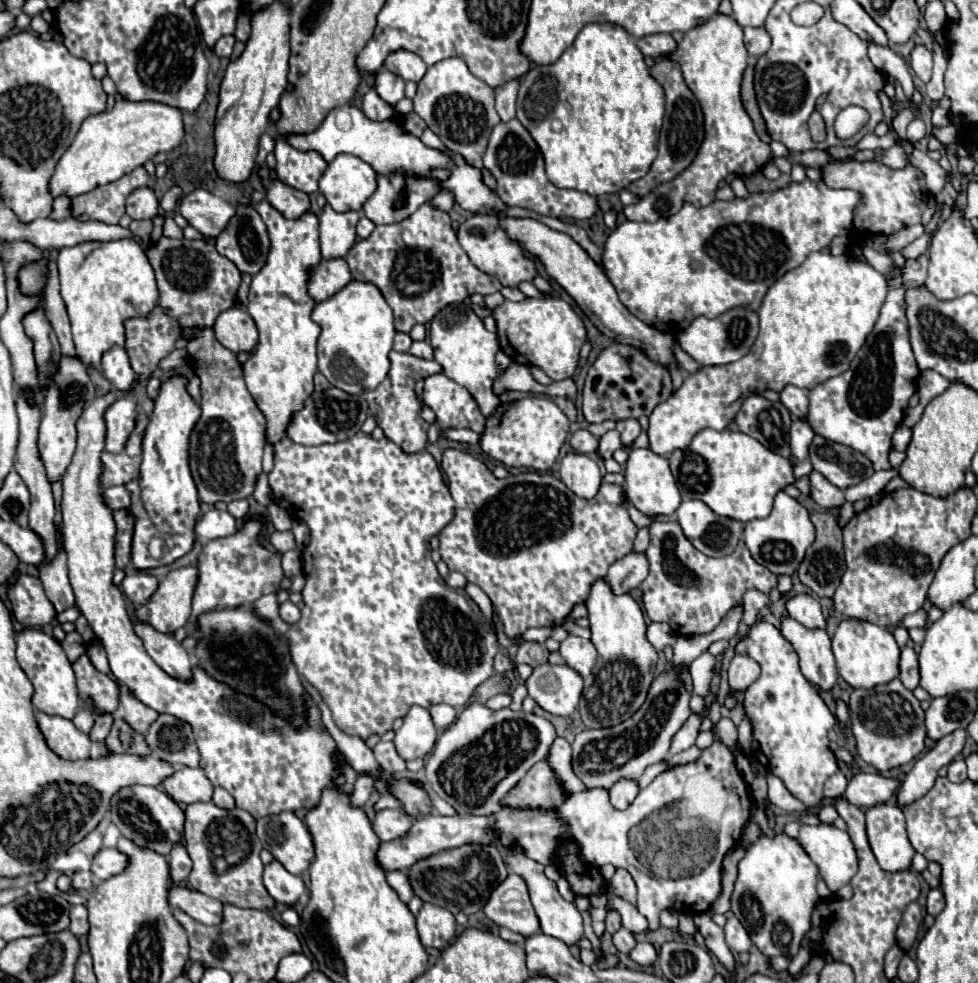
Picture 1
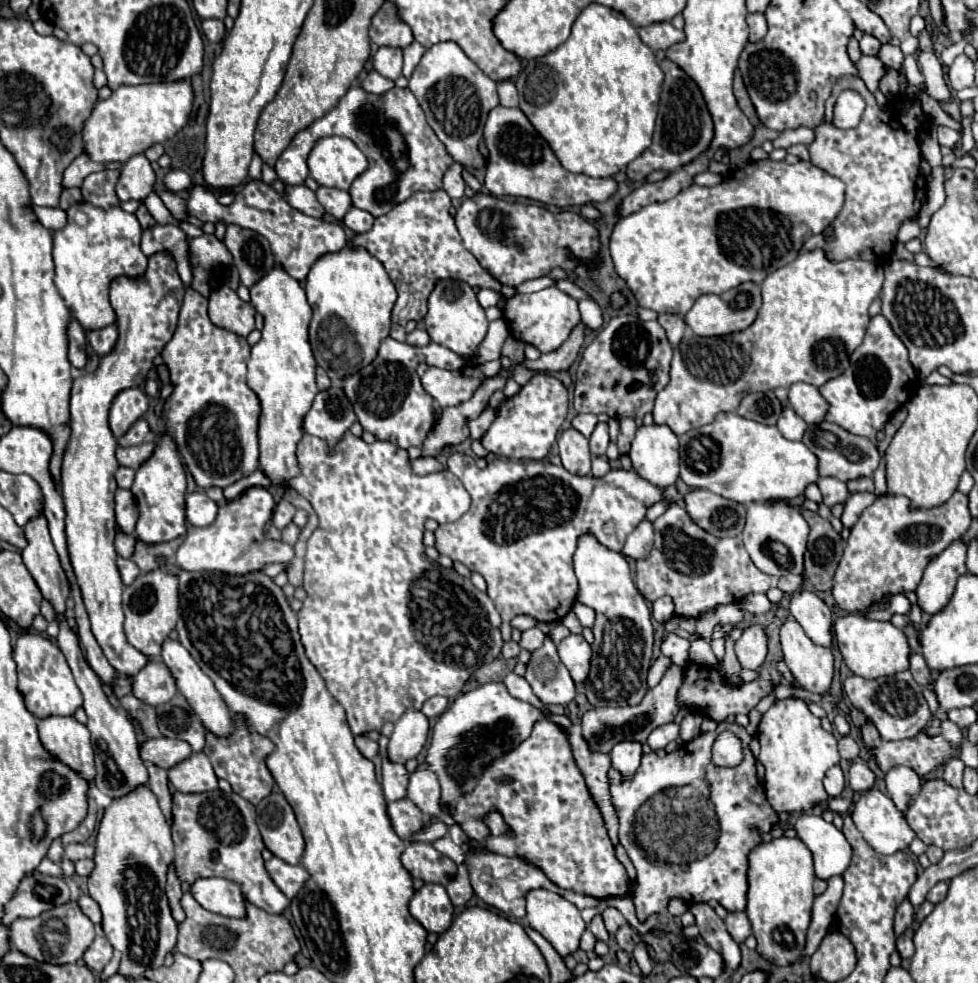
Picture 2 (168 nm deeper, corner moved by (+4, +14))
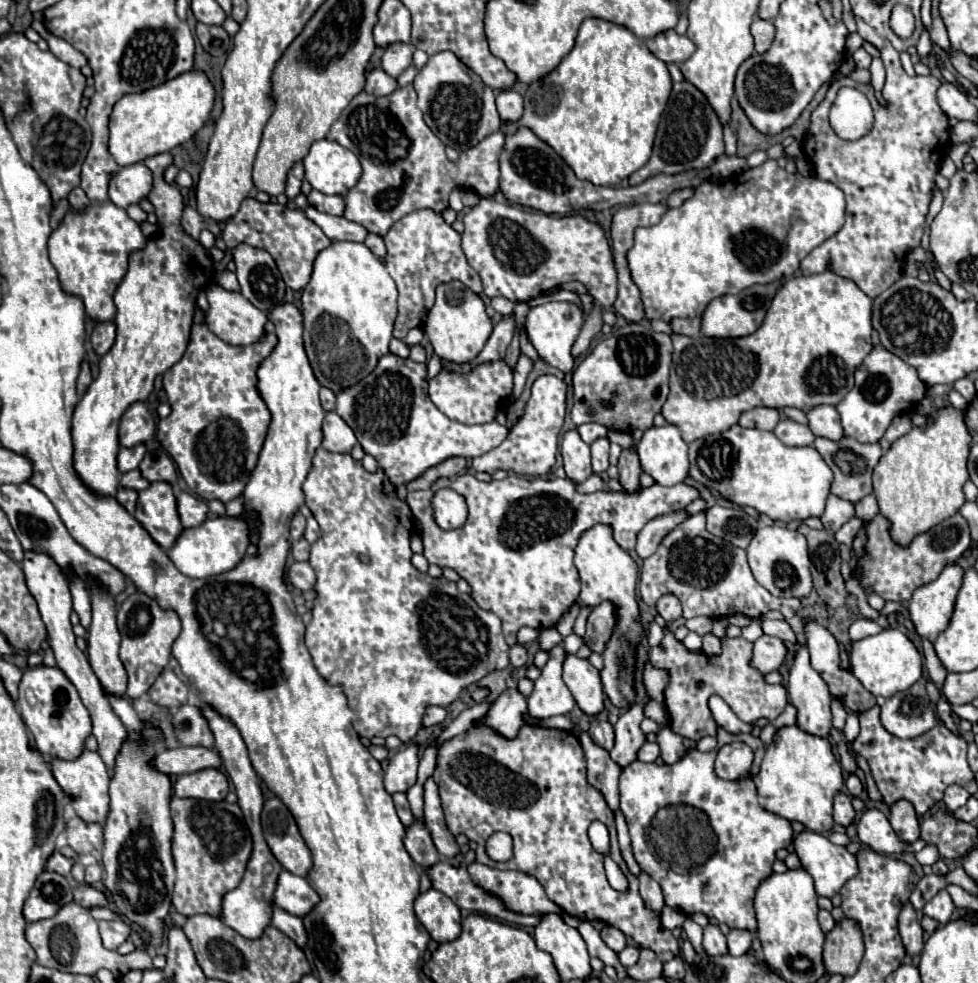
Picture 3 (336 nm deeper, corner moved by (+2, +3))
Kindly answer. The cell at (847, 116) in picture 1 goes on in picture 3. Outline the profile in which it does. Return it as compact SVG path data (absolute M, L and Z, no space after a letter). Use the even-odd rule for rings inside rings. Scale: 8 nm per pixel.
M856 19L856 25L862 39L878 47L882 55L886 67L884 99L888 101L888 107L878 105L872 85L838 79L830 85L824 101L812 111L810 129L802 143L802 151L812 163L816 177L830 181L844 191L846 221L834 237L818 245L800 263L800 271L802 275L822 273L826 263L832 261L832 271L836 275L854 281L858 289L874 299L902 277L906 253L920 245L928 205L936 189L938 165L950 151L950 123L936 99L936 91L942 81L934 75L920 75L920 79L906 75L900 65L898 51L890 45L890 41L880 37L876 29L860 19ZM844 85L860 89L874 109L874 127L858 141L842 141L834 131L830 131L828 109L838 89Z

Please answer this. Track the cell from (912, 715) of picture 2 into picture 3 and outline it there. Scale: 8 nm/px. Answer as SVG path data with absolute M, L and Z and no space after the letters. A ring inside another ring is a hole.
M924 679L908 691L896 693L882 703L882 725L900 739L912 739L936 725L936 715L930 707Z

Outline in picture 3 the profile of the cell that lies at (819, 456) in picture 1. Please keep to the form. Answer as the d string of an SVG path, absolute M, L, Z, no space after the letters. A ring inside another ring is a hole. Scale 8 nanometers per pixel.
M818 437L814 441L814 447L824 457L824 461L828 463L828 467L834 471L832 493L836 497L846 499L850 503L858 503L862 497L866 497L866 495L872 493L872 471L874 471L878 459L882 457L882 449L880 449L878 443L864 445L864 443L858 443L852 437L842 437L840 441L830 441L830 439Z

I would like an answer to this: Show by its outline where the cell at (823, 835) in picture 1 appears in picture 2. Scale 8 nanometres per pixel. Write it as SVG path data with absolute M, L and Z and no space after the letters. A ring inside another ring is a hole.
M802 814L794 824L798 838L810 848L814 854L816 876L828 880L832 876L842 874L852 858L852 848L846 836L822 816Z

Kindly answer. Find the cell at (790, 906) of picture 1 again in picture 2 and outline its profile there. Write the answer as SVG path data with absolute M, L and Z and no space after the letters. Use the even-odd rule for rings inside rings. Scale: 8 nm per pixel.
M774 838L768 844L758 844L748 854L746 914L752 924L752 934L758 940L756 952L776 966L788 966L800 960L814 904L814 878L812 854L800 838Z

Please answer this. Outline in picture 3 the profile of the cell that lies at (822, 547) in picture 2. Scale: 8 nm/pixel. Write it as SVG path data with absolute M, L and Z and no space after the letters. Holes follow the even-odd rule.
M800 525L798 531L808 541L810 561L814 565L814 589L824 599L828 607L844 607L846 605L846 587L840 575L840 545L834 535L828 531L810 529L808 525Z

